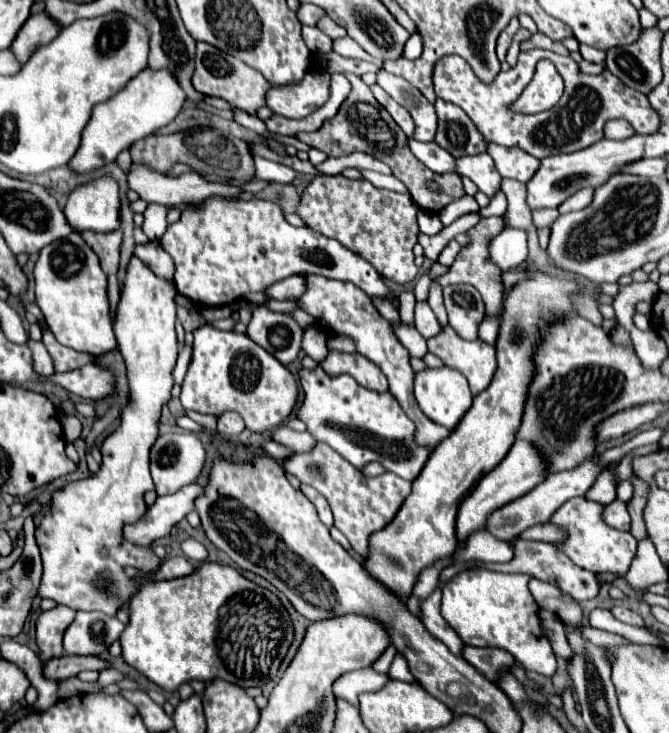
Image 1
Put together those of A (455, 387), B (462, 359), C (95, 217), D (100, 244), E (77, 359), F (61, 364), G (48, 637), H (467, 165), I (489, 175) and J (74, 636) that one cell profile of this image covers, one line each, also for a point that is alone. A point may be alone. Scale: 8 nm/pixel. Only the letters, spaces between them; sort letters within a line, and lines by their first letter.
A
B
C
D
E F
G
H I
J

